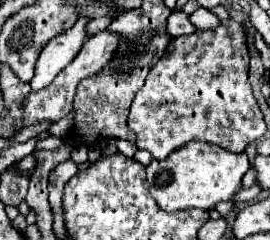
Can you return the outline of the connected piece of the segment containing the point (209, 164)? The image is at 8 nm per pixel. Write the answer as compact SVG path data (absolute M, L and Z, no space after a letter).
M191 141L183 149L177 149L167 159L153 159L147 167L147 183L157 205L165 211L179 209L205 209L211 211L219 201L233 199L241 189L241 179L249 171L251 163L245 153L231 153L219 145Z

